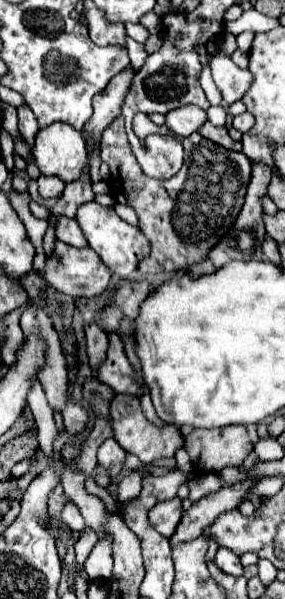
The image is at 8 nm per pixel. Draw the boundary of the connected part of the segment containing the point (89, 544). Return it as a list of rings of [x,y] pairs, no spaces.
[[[86,528],[86,532],[80,534],[80,540],[76,542],[76,560],[78,560],[78,564],[84,564],[84,560],[88,558],[90,550],[96,544],[96,540],[98,540],[98,536],[90,528]]]

